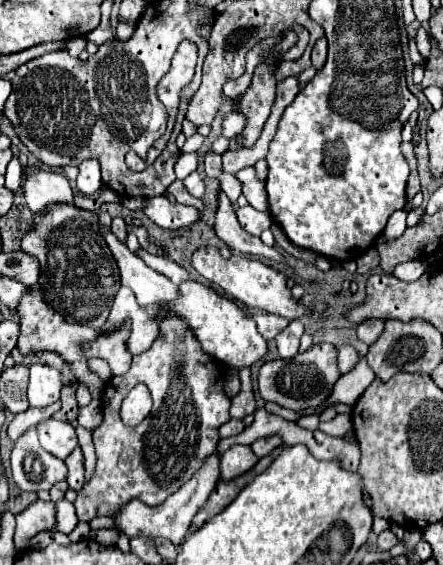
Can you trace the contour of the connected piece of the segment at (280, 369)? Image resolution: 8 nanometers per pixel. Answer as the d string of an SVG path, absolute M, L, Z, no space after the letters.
M314 344L310 350L306 350L304 354L296 354L290 360L264 362L258 374L258 386L264 400L278 402L280 406L290 410L304 410L326 402L338 378L338 350L332 344Z

